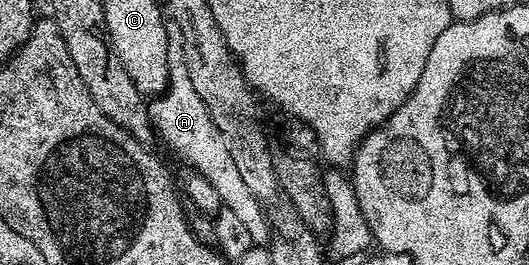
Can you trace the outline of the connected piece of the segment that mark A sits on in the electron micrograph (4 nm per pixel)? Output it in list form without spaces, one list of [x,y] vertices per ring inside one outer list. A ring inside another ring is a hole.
[[[166,18],[166,35],[168,36],[168,64],[170,65],[170,82],[163,94],[157,95],[149,103],[150,120],[159,139],[163,138],[180,157],[186,161],[189,169],[200,172],[204,180],[220,192],[223,207],[232,209],[240,216],[242,223],[251,233],[253,245],[263,248],[269,247],[272,242],[270,222],[266,212],[262,209],[256,196],[244,184],[240,171],[236,169],[236,160],[232,160],[232,152],[228,152],[228,144],[224,144],[224,136],[220,136],[220,128],[208,116],[208,108],[204,108],[204,100],[196,93],[192,84],[192,76],[188,73],[188,60],[184,56],[184,35],[180,32],[180,24],[176,20]],[[271,237],[271,238],[270,238]]]

